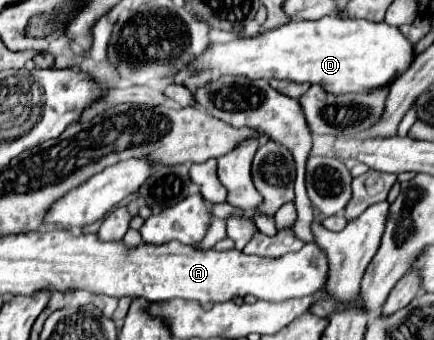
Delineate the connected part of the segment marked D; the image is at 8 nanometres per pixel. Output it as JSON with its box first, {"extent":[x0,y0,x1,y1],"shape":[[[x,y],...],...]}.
{"extent":[189,16,415,94],"shape":[[[325,16],[319,20],[291,20],[289,24],[269,30],[257,38],[247,40],[231,40],[225,44],[211,44],[203,56],[191,62],[189,72],[219,68],[221,74],[241,74],[247,78],[263,78],[263,80],[291,80],[291,82],[309,82],[319,84],[327,94],[367,94],[373,90],[387,88],[395,78],[405,74],[415,60],[415,46],[401,34],[397,26],[389,26],[387,22],[371,22],[357,18],[339,18]]]}

